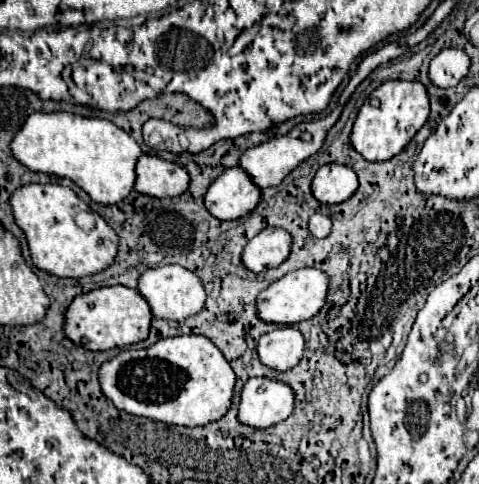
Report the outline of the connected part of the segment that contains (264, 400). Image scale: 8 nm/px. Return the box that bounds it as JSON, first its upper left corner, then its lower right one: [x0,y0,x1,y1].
[238,381,292,429]

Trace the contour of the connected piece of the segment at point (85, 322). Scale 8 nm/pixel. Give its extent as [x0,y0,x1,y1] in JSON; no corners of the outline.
[64,285,150,351]

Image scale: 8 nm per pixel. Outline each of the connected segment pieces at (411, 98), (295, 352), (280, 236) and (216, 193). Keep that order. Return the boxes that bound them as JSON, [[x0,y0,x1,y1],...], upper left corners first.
[[350,81,430,161],[258,327,304,373],[242,227,290,273],[204,169,260,219]]

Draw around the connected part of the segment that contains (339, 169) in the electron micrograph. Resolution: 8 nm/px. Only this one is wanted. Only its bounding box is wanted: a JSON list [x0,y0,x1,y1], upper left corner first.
[312,163,358,205]

